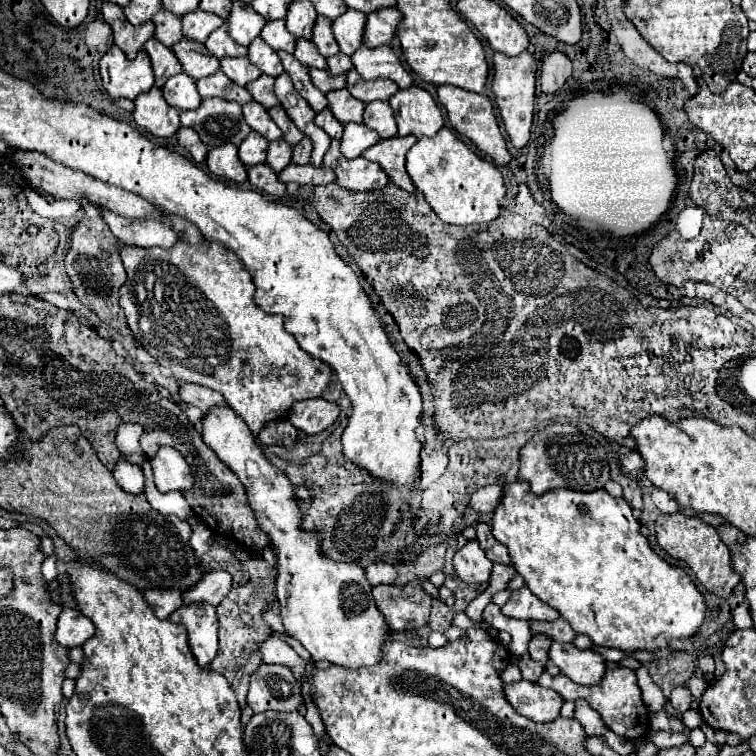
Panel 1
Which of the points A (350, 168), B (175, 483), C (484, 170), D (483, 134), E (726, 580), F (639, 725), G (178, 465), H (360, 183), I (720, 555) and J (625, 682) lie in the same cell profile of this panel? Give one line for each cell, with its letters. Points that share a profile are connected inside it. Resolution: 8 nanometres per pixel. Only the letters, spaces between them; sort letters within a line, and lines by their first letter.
A H
B G
C
D
E I
F J

